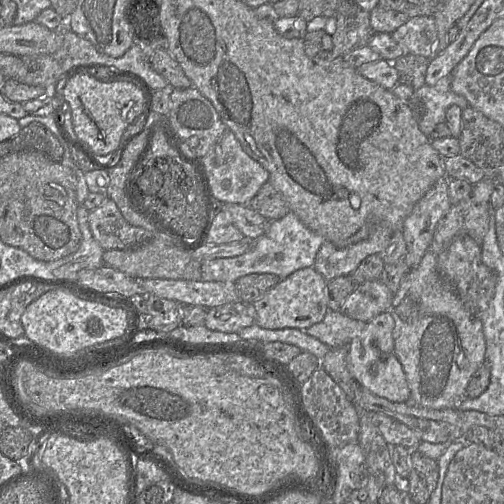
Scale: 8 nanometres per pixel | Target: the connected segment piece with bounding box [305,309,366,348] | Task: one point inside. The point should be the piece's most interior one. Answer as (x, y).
(336, 329)

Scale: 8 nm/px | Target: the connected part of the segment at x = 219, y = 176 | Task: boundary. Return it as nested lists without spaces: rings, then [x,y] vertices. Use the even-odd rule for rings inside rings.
[[[227,129],[215,146],[202,157],[207,180],[218,204],[249,205],[263,184],[269,181],[268,171],[241,147],[234,133]]]

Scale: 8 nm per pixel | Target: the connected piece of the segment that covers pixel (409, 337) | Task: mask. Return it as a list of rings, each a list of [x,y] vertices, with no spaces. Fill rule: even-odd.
[[[427,251],[420,264],[408,270],[393,295],[389,310],[395,325],[393,329],[394,353],[403,367],[410,390],[409,402],[429,408],[456,408],[466,396],[467,385],[485,360],[486,344],[482,322],[464,305],[454,288],[439,274],[437,255]]]

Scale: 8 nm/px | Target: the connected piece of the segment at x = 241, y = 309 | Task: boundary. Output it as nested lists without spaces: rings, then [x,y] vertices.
[[[239,300],[209,308],[203,325],[213,331],[237,333],[254,323],[255,319],[250,306]]]

